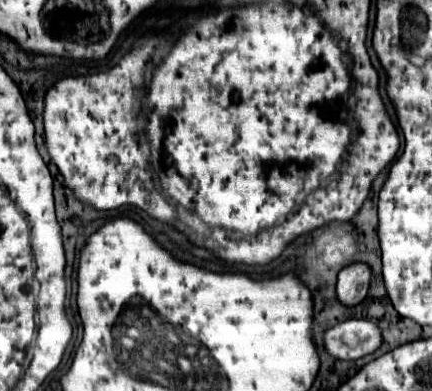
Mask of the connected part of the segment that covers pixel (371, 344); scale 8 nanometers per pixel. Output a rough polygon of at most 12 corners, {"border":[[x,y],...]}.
{"border":[[349,319],[325,333],[337,359],[361,359],[383,343],[367,319]]}

